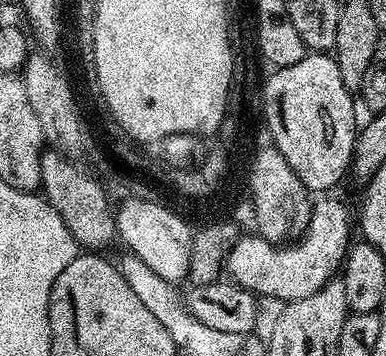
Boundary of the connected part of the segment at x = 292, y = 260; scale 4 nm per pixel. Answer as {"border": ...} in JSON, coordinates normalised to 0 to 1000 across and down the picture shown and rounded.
{"border":[[[858,553],[829,556],[837,562],[829,570],[824,562],[808,579],[793,654],[741,688],[699,683],[671,654],[632,657],[588,716],[585,770],[622,806],[671,834],[715,829],[731,846],[751,846],[801,834],[801,823],[821,823],[821,812],[870,781],[899,722],[899,699],[915,680],[915,615],[899,607],[896,576],[847,556]]]}

